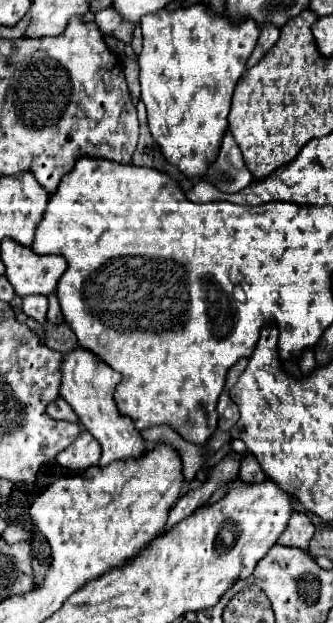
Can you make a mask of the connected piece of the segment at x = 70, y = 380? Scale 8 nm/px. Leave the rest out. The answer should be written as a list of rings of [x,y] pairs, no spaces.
[[[77,346],[71,352],[65,352],[61,358],[61,388],[59,394],[67,404],[75,410],[79,416],[81,424],[91,432],[97,442],[103,448],[99,466],[107,466],[109,462],[115,460],[125,460],[125,458],[137,458],[145,452],[143,440],[139,436],[139,430],[133,426],[129,416],[123,416],[115,404],[113,392],[117,382],[121,380],[121,374],[115,372],[111,366],[105,366],[105,362],[91,350]]]

